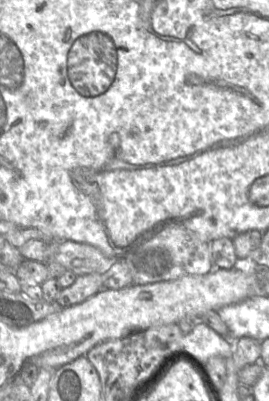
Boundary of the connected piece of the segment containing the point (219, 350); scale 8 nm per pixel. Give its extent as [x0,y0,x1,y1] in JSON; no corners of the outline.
[182,321,234,364]

